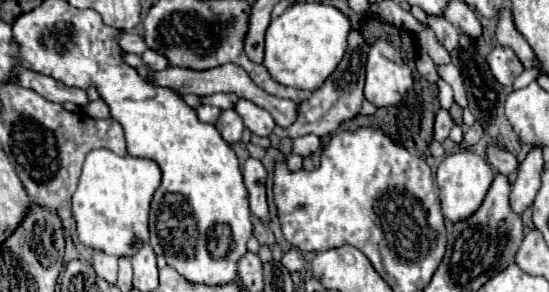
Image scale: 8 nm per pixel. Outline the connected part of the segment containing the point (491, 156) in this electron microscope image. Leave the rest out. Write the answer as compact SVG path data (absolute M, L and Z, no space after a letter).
M495 143L487 145L485 153L487 153L487 161L489 161L489 163L499 171L499 173L511 175L511 173L515 171L515 167L519 165L519 161L517 161L517 159L515 159L507 149L503 149L503 147L495 145Z

